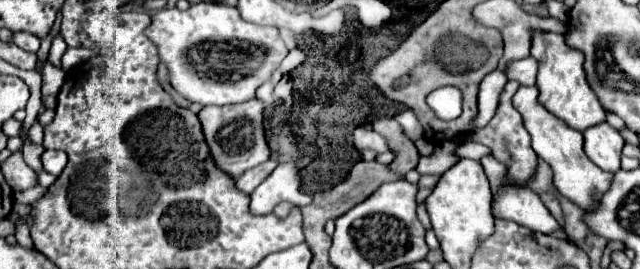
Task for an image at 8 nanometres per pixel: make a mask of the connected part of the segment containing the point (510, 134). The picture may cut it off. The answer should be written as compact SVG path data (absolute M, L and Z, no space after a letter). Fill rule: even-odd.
M508 81L500 93L500 103L498 103L498 109L496 109L496 115L492 117L492 121L474 133L474 141L486 145L490 151L492 151L492 157L498 159L500 163L506 165L506 177L510 183L516 183L516 185L528 185L534 175L536 175L536 167L538 167L538 157L534 153L534 149L530 147L530 135L528 131L524 129L524 123L522 123L522 115L512 107L512 95L516 93L520 85L516 81Z

